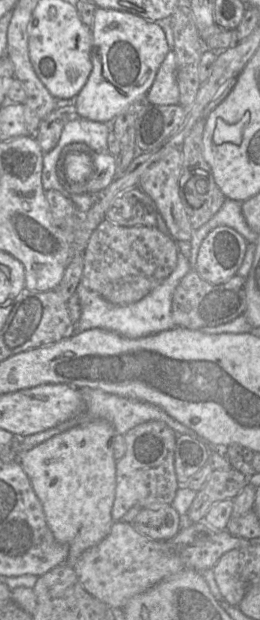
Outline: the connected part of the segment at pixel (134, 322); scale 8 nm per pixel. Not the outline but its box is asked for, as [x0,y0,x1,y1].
[76,252,190,339]

